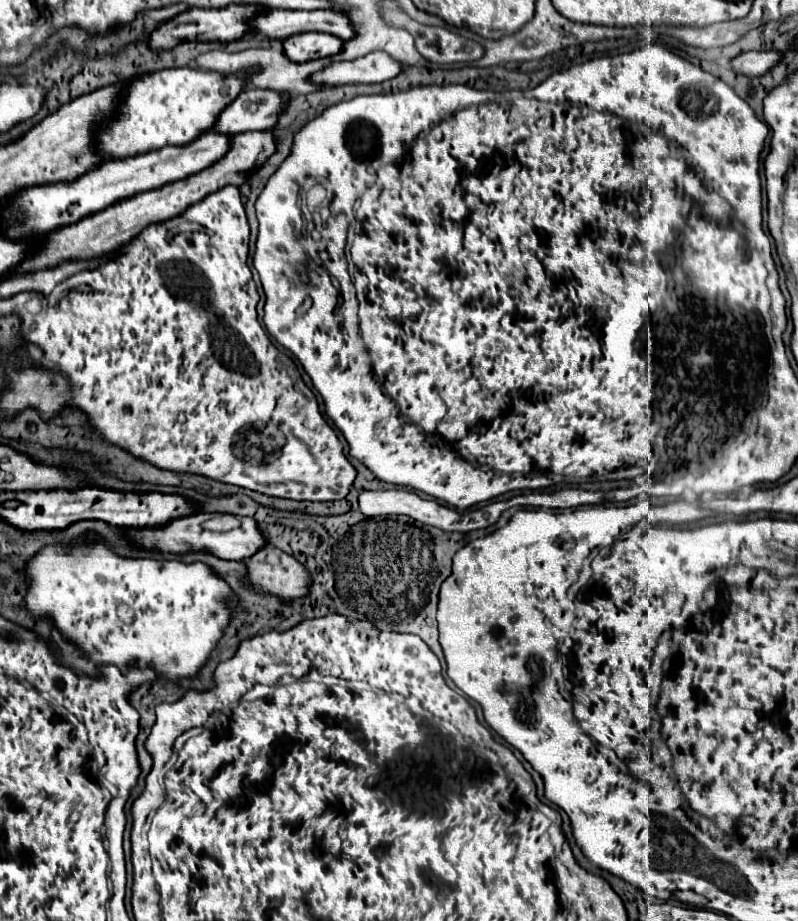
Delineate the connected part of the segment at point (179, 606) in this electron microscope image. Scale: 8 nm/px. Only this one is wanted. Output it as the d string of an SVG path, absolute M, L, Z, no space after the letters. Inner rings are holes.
M77 544L71 554L63 554L63 546L47 546L31 560L27 574L31 574L31 586L25 598L27 608L35 616L53 616L61 634L69 642L77 644L93 662L111 662L121 670L127 668L131 660L137 660L141 666L153 664L159 668L161 680L177 682L181 678L193 678L217 646L231 616L225 606L225 598L231 594L231 588L201 562L183 564L177 560L167 562L153 558L129 560L119 558L105 544ZM117 604L125 604L129 608L131 620L123 620L119 616Z

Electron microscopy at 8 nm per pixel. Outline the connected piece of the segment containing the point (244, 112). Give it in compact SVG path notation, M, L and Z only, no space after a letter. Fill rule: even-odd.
M243 90L221 114L211 132L239 134L251 130L271 130L287 98L273 90Z

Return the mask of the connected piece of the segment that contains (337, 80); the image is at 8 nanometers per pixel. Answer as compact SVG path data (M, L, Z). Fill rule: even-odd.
M371 52L359 60L329 62L325 68L309 76L317 86L339 86L339 84L375 84L395 78L401 72L401 64L385 52Z

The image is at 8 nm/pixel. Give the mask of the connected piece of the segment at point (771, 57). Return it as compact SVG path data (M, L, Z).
M769 50L769 52L743 52L735 58L731 58L729 64L737 74L753 78L753 76L763 76L779 60L781 60L781 54L775 52L775 50Z

